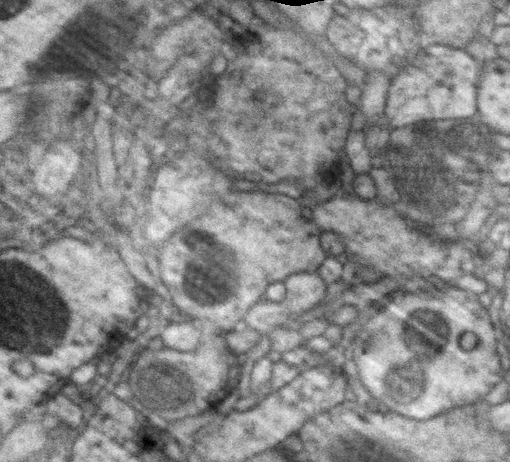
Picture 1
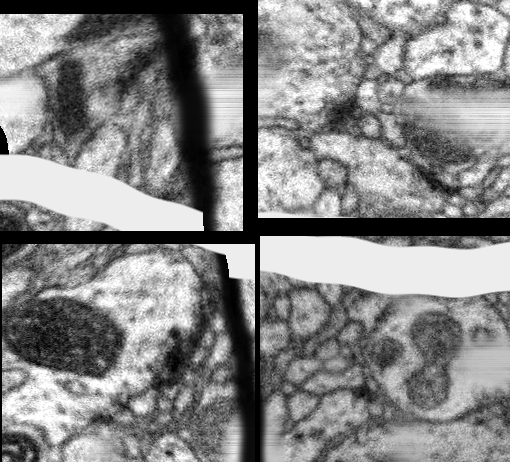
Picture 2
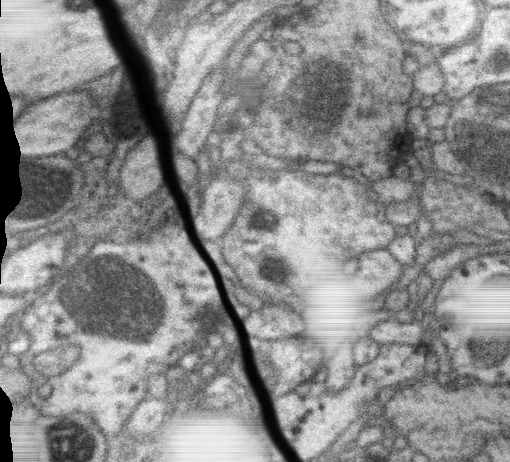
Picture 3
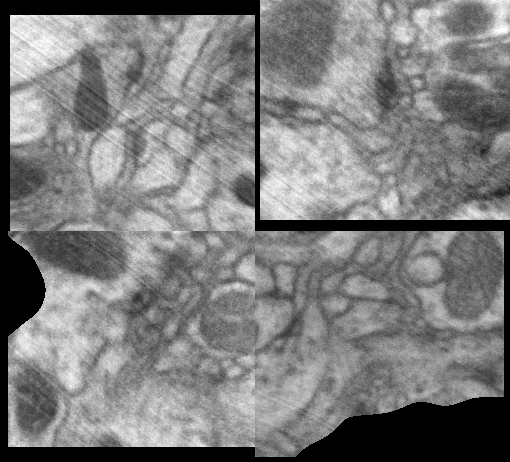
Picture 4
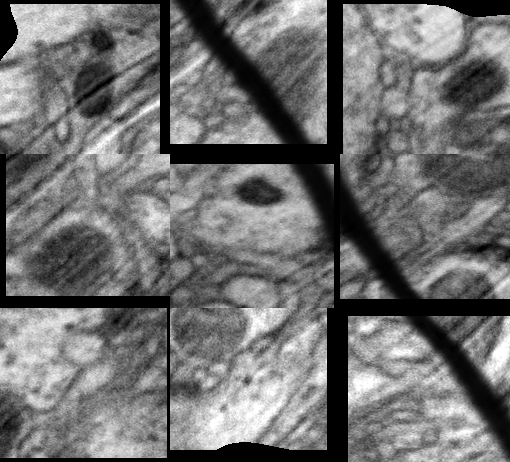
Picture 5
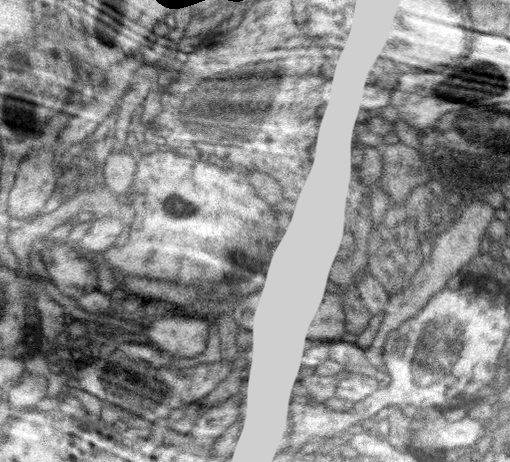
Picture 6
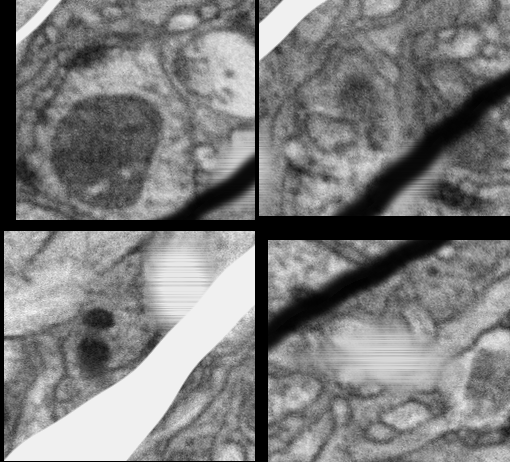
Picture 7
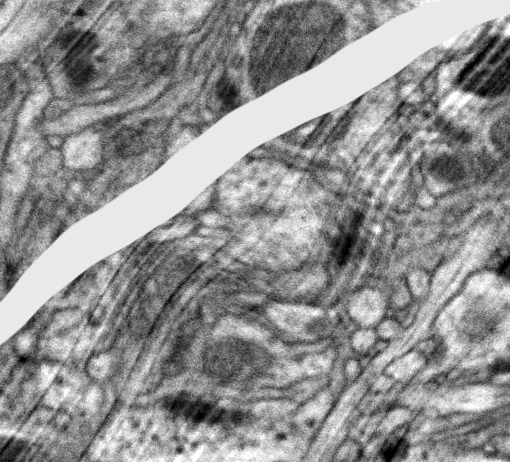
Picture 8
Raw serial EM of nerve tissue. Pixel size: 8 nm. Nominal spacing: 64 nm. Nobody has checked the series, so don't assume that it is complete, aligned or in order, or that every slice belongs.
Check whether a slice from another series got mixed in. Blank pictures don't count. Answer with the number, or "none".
none

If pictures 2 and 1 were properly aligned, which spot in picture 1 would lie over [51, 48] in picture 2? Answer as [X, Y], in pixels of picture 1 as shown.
[25, 75]

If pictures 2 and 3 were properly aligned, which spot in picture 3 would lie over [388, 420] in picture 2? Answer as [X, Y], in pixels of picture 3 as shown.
[442, 379]

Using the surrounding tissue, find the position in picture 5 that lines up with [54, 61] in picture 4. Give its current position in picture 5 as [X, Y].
[59, 36]

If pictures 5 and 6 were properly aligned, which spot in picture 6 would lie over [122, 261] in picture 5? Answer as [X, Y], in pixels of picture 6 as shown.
[25, 308]

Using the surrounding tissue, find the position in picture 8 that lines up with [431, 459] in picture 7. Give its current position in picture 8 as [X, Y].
[421, 401]

